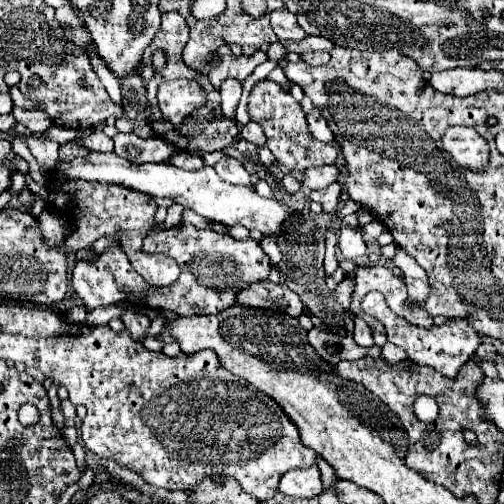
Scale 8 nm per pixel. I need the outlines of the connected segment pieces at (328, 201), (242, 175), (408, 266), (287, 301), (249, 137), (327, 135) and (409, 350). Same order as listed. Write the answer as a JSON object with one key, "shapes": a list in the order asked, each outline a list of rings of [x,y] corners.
{"shapes":[[[[334,183],[334,185],[326,187],[324,191],[312,191],[312,193],[310,193],[310,199],[316,201],[316,203],[320,203],[322,209],[332,215],[332,213],[336,211],[336,207],[338,207],[340,191],[342,191],[342,183]]],[[[234,157],[222,159],[222,161],[217,162],[213,167],[219,177],[222,177],[224,181],[228,181],[228,183],[232,183],[232,185],[248,185],[248,187],[254,187],[250,183],[250,173]]],[[[398,249],[396,257],[392,259],[394,265],[404,273],[404,283],[408,287],[408,295],[414,303],[422,305],[428,299],[430,293],[430,285],[428,285],[428,275],[426,271],[402,249]]],[[[268,279],[256,281],[256,285],[242,289],[236,295],[236,303],[246,307],[264,307],[264,309],[284,311],[292,317],[298,317],[302,313],[300,297],[296,297],[294,291],[290,291],[286,285],[278,285]]],[[[248,123],[248,125],[244,125],[244,127],[242,127],[242,137],[244,137],[246,141],[258,145],[258,147],[262,147],[264,141],[266,141],[266,139],[264,139],[264,133],[262,133],[262,127],[260,127],[258,123]]],[[[316,109],[310,115],[306,115],[306,121],[308,121],[308,127],[310,127],[312,137],[316,137],[322,143],[334,143],[334,133],[330,131],[326,119]]],[[[370,291],[364,299],[362,299],[362,311],[376,317],[384,327],[386,327],[386,335],[390,339],[390,343],[402,347],[406,351],[406,355],[416,361],[418,365],[428,365],[436,371],[440,371],[446,377],[456,377],[458,369],[470,361],[480,345],[480,337],[476,335],[476,331],[468,325],[468,321],[464,319],[448,319],[444,325],[434,325],[432,329],[420,329],[416,325],[410,325],[408,321],[404,321],[402,317],[398,317],[396,313],[392,313],[392,309],[388,309],[388,303],[384,301],[382,293]]]]}

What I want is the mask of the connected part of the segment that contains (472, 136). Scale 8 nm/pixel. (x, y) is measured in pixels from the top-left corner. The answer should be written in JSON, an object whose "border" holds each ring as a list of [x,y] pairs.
{"border":[[[448,127],[440,139],[440,145],[460,167],[468,171],[480,171],[490,161],[488,141],[472,127]]]}

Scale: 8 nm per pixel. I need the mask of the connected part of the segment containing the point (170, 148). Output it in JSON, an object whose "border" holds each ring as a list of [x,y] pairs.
{"border":[[[118,133],[114,137],[114,153],[118,157],[138,161],[138,163],[146,163],[146,161],[164,163],[176,151],[180,149],[176,149],[174,145],[170,145],[160,137],[140,139],[138,135],[132,135],[132,133]]]}

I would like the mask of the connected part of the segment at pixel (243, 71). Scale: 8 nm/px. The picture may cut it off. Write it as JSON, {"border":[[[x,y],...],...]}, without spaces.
{"border":[[[222,45],[216,49],[216,53],[222,57],[222,63],[210,71],[210,81],[212,85],[218,89],[220,83],[226,79],[226,77],[236,77],[240,81],[244,81],[252,71],[254,67],[258,67],[262,61],[266,61],[266,55],[256,51],[252,57],[236,57],[228,45]]]}

